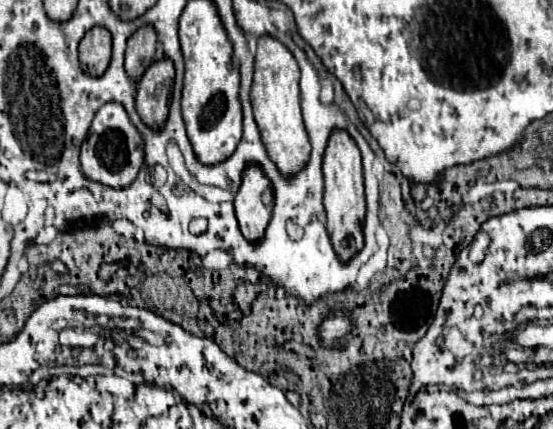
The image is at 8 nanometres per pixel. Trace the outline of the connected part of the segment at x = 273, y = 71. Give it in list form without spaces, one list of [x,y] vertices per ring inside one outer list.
[[[261,35],[257,41],[251,103],[269,157],[283,175],[297,173],[309,159],[309,137],[299,109],[299,65],[293,53],[273,35]]]

